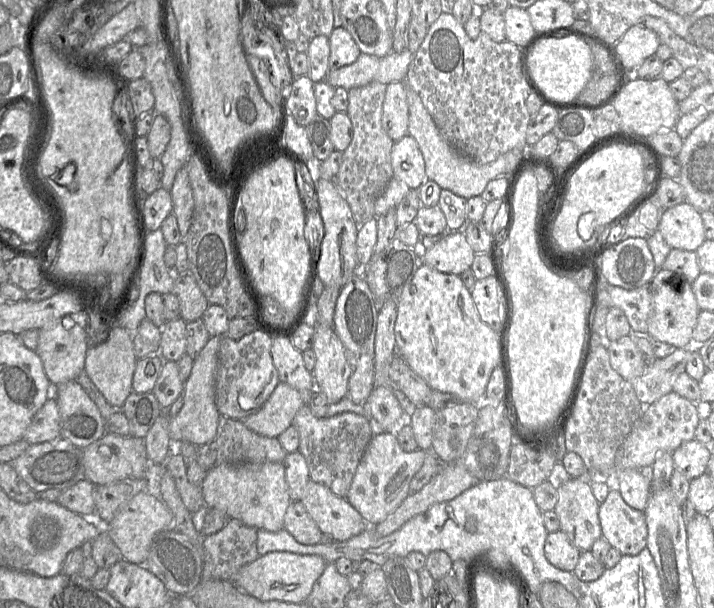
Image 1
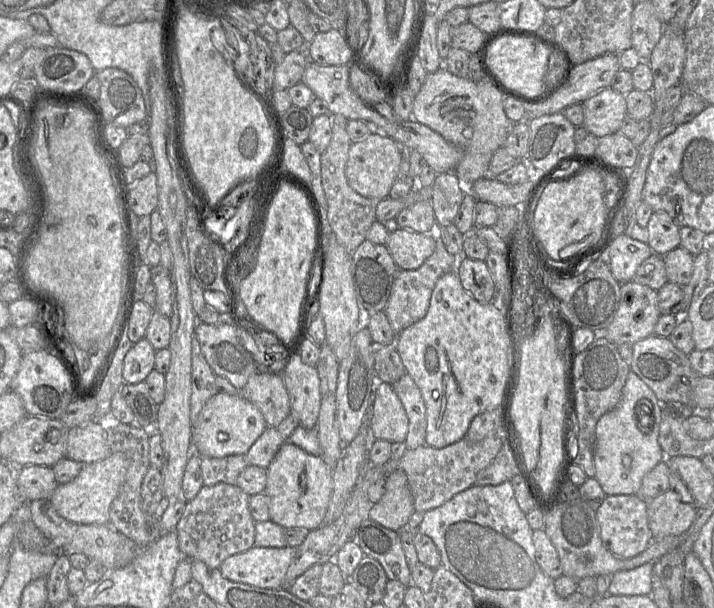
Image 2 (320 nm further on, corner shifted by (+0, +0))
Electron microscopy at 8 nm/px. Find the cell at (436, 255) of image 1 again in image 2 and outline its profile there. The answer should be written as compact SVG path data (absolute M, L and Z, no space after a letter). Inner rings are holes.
M399 228L389 234L386 247L399 269L416 270L434 252L436 236Z

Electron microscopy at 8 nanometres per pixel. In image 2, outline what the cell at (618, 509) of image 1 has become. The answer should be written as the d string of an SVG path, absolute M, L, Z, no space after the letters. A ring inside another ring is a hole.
M640 494L606 495L603 503L596 510L602 542L614 555L633 558L642 553L652 542L653 535L647 514L648 501Z

